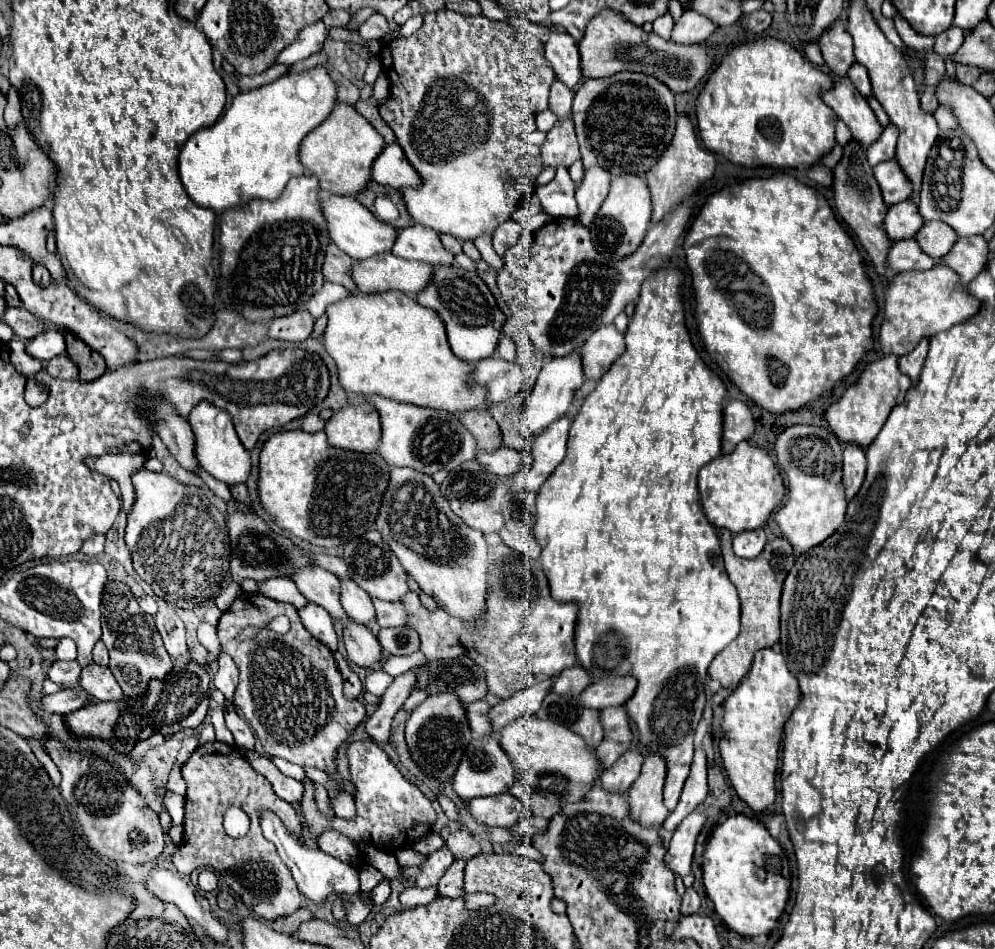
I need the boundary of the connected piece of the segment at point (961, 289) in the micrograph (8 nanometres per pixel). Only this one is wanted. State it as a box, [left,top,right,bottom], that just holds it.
[879,264,979,354]

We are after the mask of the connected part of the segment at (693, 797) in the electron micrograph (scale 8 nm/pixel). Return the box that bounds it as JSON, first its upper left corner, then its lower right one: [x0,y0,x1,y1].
[663,746,709,832]

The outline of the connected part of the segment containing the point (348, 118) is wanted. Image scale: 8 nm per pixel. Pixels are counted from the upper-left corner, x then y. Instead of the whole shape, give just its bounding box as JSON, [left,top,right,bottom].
[299,102,383,196]

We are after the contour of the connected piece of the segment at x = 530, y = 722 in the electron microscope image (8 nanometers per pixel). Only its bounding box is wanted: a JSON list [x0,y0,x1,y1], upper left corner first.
[499,716,603,804]

